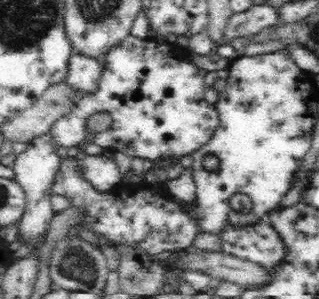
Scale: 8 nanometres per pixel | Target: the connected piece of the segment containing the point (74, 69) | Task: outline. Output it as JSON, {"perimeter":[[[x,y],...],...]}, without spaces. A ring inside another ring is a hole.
{"perimeter":[[[73,54],[68,60],[68,74],[63,82],[76,89],[81,95],[94,94],[99,87],[99,80],[102,72],[102,64],[96,62],[95,56]]]}

